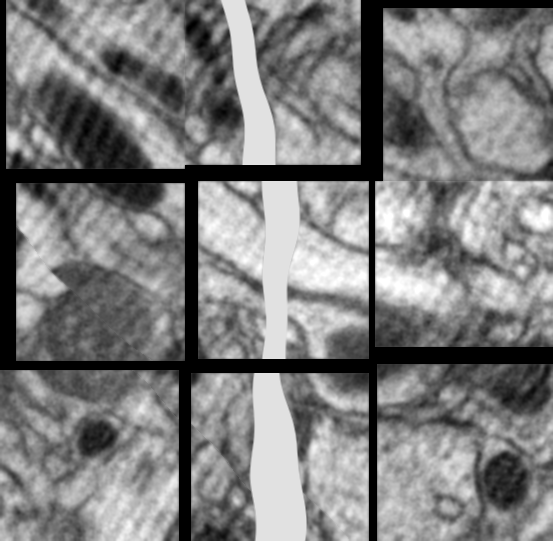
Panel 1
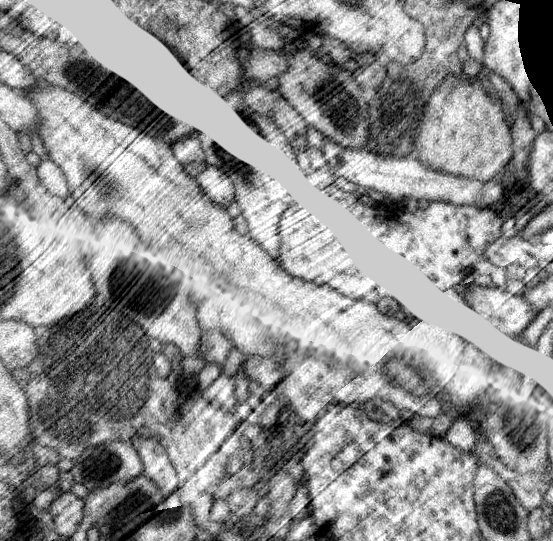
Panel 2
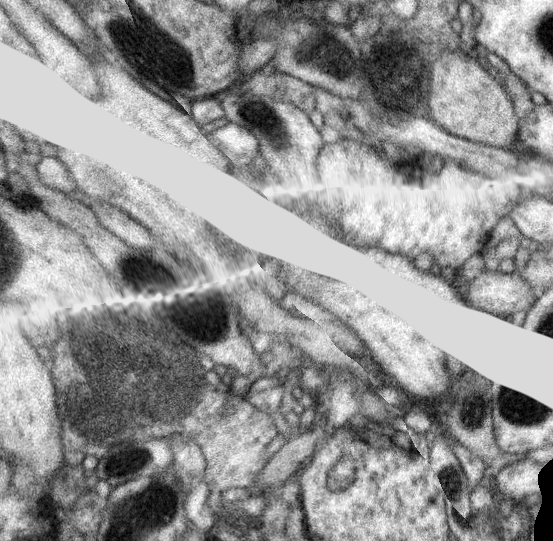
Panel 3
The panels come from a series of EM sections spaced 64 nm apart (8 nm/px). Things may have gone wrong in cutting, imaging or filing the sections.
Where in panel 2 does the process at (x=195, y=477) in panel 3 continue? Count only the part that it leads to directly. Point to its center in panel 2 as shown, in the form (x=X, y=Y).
(x=157, y=464)

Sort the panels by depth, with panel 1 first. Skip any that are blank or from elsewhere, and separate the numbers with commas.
1, 2, 3

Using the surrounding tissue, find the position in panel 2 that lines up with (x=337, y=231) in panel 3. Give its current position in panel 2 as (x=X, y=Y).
(x=283, y=275)

